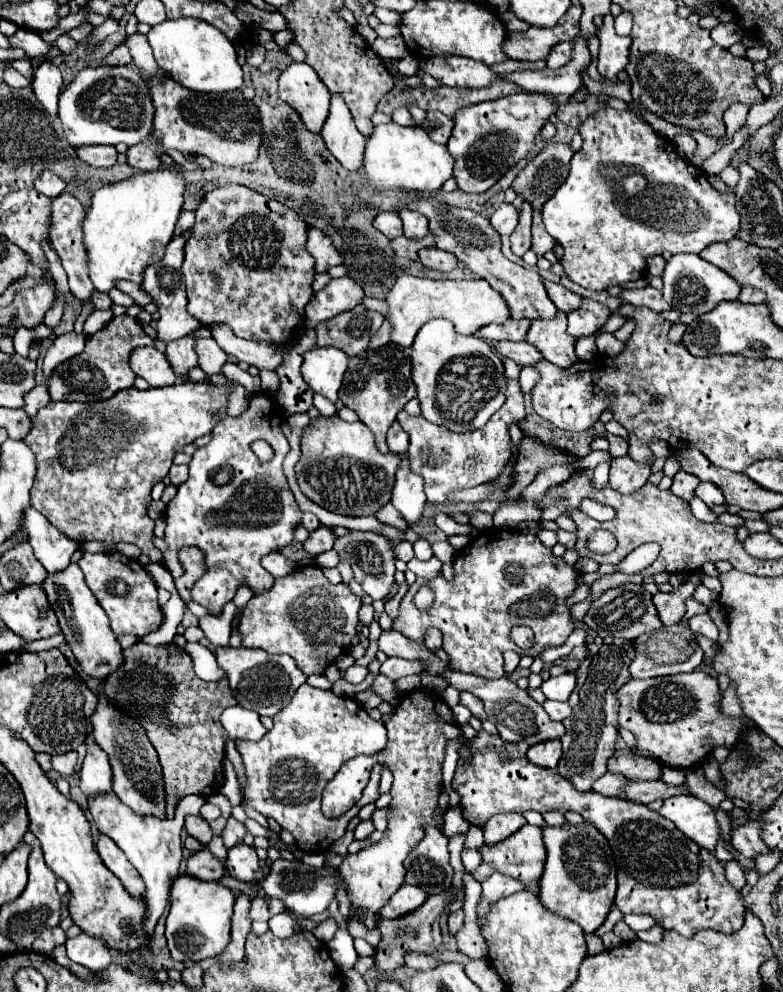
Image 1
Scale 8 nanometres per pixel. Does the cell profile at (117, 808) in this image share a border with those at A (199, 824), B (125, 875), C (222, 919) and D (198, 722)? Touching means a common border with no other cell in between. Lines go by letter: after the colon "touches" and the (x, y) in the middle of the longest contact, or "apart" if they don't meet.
A: touches (189, 815)
B: touches (129, 860)
C: touches (169, 889)
D: touches (181, 799)

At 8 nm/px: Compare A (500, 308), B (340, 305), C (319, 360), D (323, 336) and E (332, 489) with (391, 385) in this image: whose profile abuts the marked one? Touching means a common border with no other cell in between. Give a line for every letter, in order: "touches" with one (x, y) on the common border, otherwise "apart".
A: touches (399, 344)
B: apart
C: touches (343, 377)
D: touches (359, 353)
E: touches (374, 437)

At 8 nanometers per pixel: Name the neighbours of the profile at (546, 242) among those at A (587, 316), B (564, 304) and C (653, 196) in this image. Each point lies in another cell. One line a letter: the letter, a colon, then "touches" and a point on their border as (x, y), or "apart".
A: apart
B: apart
C: touches (545, 229)

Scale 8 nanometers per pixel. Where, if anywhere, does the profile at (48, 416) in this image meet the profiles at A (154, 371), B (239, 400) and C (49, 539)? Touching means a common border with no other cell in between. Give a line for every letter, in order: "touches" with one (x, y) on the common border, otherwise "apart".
A: touches (165, 385)
B: touches (229, 394)
C: touches (54, 526)

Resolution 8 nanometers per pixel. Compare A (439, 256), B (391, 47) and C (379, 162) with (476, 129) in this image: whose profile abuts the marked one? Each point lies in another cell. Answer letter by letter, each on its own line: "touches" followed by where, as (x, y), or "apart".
A: apart
B: apart
C: touches (453, 158)

